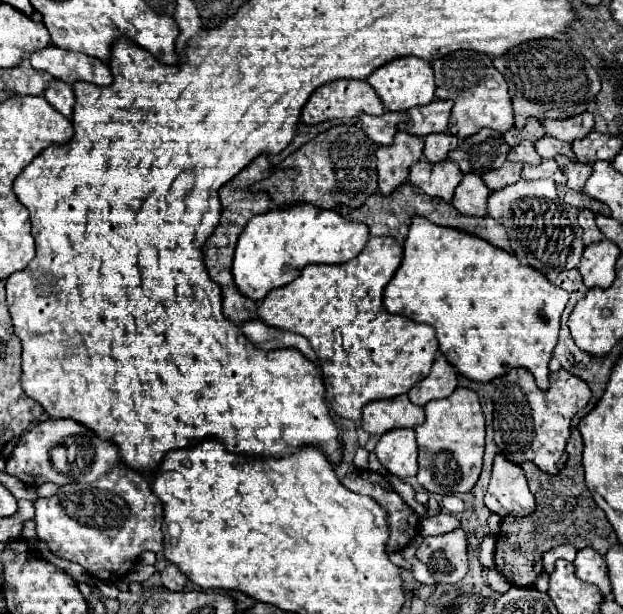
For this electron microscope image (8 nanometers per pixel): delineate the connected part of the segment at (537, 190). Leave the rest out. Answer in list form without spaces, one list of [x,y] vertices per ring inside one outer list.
[[[518,180],[518,184],[502,188],[502,192],[492,192],[488,198],[488,216],[508,230],[514,254],[522,264],[542,274],[548,270],[564,272],[578,266],[584,252],[582,228],[576,220],[578,210],[558,200],[552,180]]]

